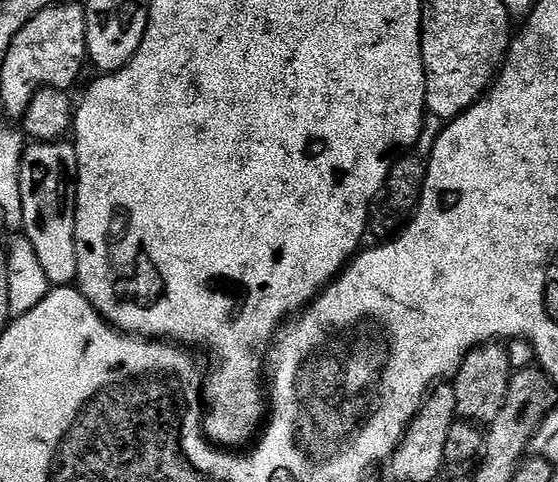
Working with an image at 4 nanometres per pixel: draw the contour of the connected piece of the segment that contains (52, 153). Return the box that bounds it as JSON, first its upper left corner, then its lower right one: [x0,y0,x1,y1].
[19,141,77,288]

